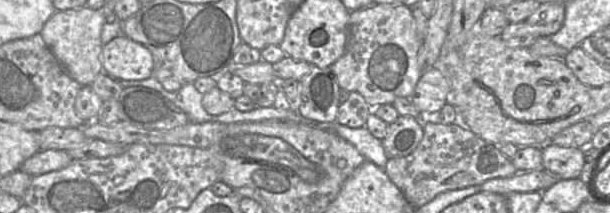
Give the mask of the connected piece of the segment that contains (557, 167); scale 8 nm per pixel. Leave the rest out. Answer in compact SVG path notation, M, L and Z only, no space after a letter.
M551 142L540 148L544 170L560 179L579 178L585 163L582 148L562 147Z

